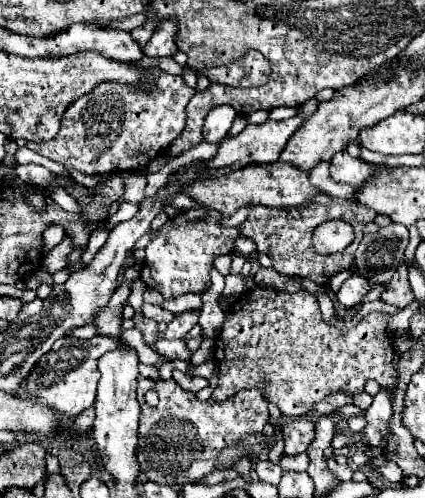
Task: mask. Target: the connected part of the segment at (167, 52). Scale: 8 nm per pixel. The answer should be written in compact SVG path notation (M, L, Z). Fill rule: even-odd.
M164 20L154 36L150 38L150 42L144 46L144 56L148 58L166 58L166 56L174 56L178 52L176 44L174 44L174 34L176 34L176 22L174 20Z

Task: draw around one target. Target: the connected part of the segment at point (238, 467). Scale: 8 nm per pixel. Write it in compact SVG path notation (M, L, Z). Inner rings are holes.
M240 458L240 460L234 464L234 470L240 474L240 478L242 478L242 480L246 480L246 482L252 482L252 478L250 478L252 462L250 462L248 458Z

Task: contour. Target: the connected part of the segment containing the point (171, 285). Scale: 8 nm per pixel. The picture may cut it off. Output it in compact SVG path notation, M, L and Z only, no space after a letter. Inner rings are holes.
M188 208L170 218L158 230L150 230L150 244L146 246L146 260L142 280L146 286L158 290L164 298L176 298L186 292L202 292L210 284L212 258L216 254L230 254L238 228L224 228L222 214L206 208Z

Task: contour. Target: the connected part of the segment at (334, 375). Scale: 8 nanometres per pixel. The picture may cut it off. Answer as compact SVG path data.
M256 286L238 296L234 308L226 312L224 326L216 338L214 358L220 366L220 380L212 392L214 400L224 400L234 396L242 388L256 388L258 378L268 378L268 386L264 388L264 396L268 402L274 402L282 414L300 416L312 410L312 406L324 400L328 394L346 392L358 394L368 378L376 380L380 386L396 388L396 372L392 368L392 340L388 336L388 324L392 316L384 312L372 312L362 318L362 322L350 330L332 328L324 322L318 300L314 294L300 292L280 292L268 286Z

